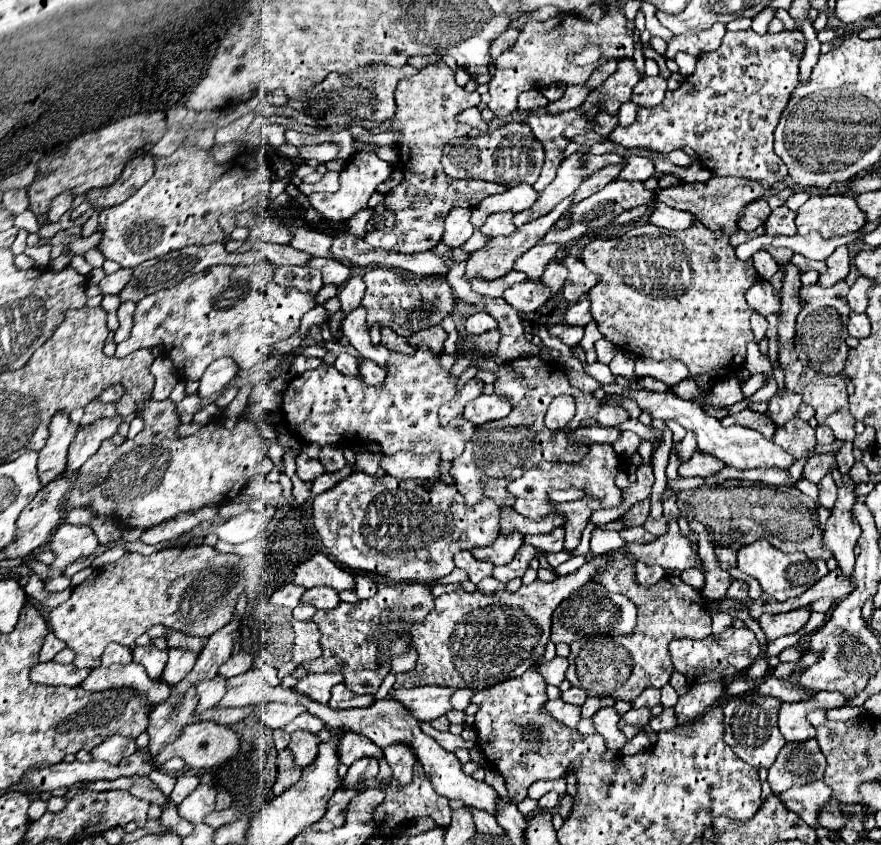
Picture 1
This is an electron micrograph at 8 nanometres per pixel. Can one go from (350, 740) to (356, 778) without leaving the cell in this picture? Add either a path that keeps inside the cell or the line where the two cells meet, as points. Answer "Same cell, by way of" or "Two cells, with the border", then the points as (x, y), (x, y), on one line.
Two cells, with the border (349, 767), (351, 767), (357, 760), (360, 759), (372, 758), (378, 760)

